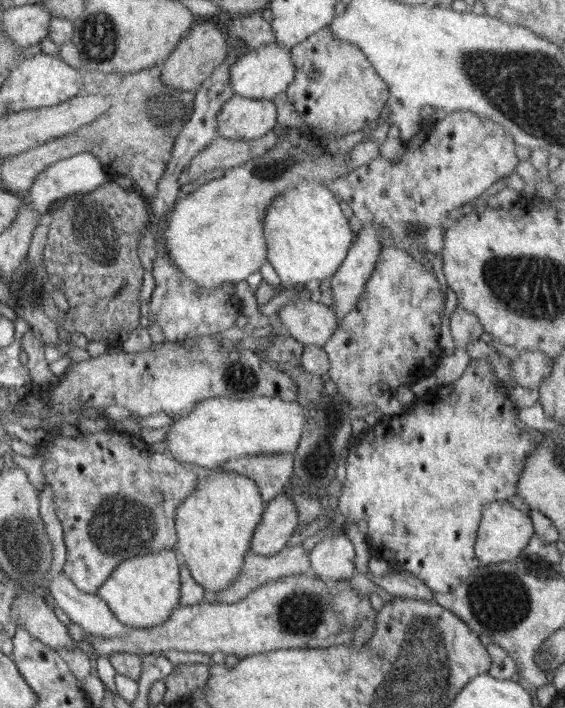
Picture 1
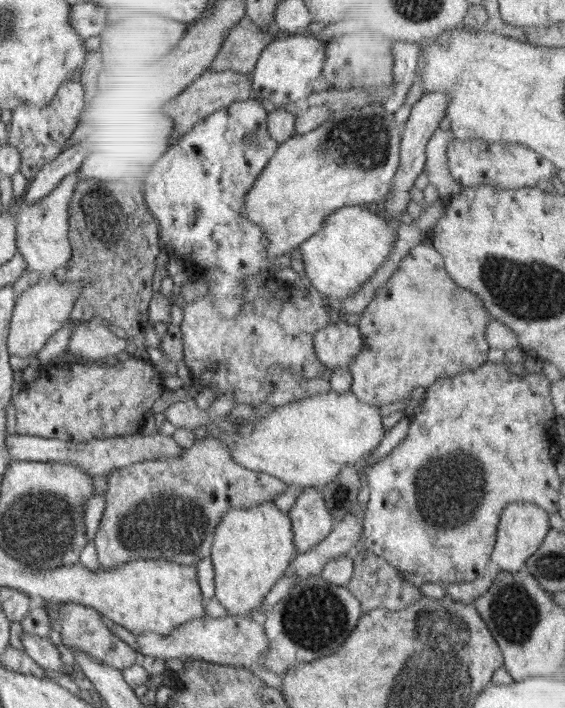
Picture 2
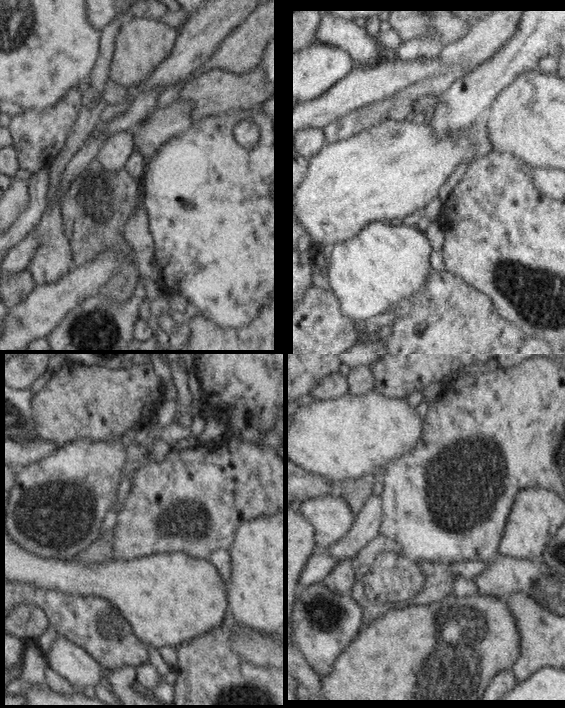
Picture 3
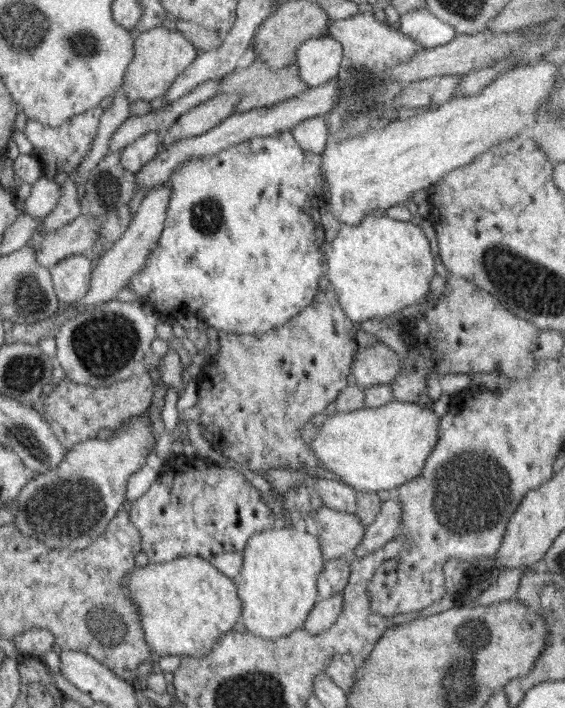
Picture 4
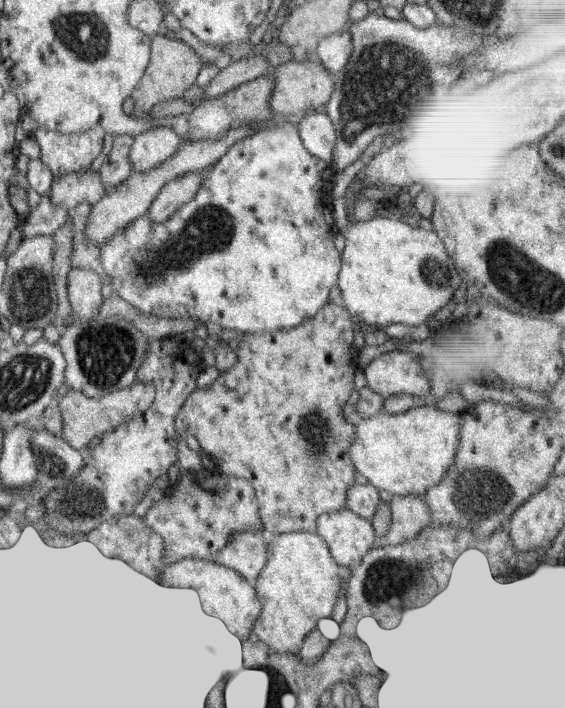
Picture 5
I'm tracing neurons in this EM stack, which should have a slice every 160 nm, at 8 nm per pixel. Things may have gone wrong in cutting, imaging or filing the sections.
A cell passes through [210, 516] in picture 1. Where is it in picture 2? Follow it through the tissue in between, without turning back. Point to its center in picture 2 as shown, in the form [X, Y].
[252, 549]

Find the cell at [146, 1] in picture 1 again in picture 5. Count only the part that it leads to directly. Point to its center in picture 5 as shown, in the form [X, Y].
[174, 66]

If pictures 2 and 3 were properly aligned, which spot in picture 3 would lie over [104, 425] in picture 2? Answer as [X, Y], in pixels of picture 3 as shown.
[109, 421]

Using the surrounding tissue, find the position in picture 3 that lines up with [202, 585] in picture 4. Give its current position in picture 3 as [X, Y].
[207, 581]

